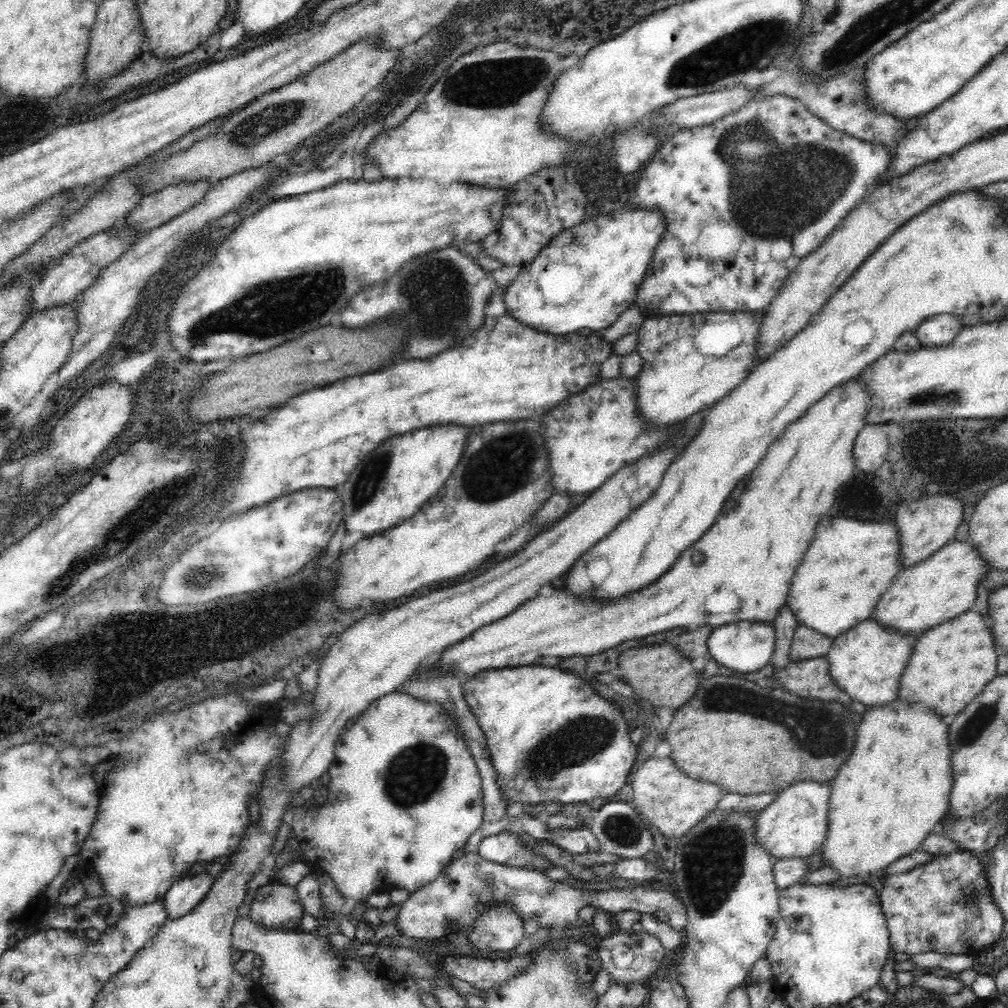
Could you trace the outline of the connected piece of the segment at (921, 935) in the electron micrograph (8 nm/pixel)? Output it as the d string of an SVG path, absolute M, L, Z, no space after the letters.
M965 850L941 854L932 862L889 876L883 882L880 898L889 932L889 945L892 954L897 958L908 958L920 952L970 953L976 956L978 952L986 950L992 942L1000 938L1005 922L1000 908L991 897L986 871L974 854Z

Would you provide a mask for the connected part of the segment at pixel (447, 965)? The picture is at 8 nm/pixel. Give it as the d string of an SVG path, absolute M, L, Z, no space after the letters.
M530 952L520 958L510 957L510 960L470 959L463 956L449 956L444 959L443 971L464 984L470 984L478 993L498 989L503 982L522 973L536 954Z

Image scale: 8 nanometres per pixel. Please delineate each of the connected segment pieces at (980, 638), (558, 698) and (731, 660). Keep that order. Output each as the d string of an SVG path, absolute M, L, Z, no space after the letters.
M968 610L915 637L912 654L908 658L908 670L904 670L900 678L898 696L908 698L908 702L924 702L926 706L932 706L932 710L936 710L936 714L940 714L942 718L956 716L968 702L972 702L972 698L976 698L976 694L982 692L982 688L994 678L994 674L996 674L996 648L990 628L984 624L979 613L974 614Z
M532 664L526 666L488 669L463 682L463 695L469 709L476 716L484 737L493 770L507 804L542 804L542 802L588 802L594 798L607 801L626 784L637 759L638 744L631 737L630 722L610 700L600 696L594 687L571 673L556 666Z
M740 621L715 627L708 637L708 650L713 656L713 665L732 668L736 672L758 672L771 662L776 644L776 631L773 622Z

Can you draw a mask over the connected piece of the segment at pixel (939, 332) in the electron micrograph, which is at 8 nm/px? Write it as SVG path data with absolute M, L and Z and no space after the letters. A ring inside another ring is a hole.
M937 314L925 319L914 331L922 346L941 347L951 343L963 327L956 315Z

